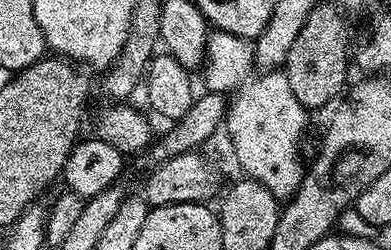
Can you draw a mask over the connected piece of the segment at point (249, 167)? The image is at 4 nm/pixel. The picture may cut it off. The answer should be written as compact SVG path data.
M268 70L257 78L253 84L248 84L236 96L236 101L231 101L226 112L226 132L228 128L228 140L232 143L232 152L240 163L240 168L249 180L262 182L270 194L274 194L277 201L288 202L300 189L300 183L304 180L306 164L300 161L300 143L304 140L304 131L308 128L309 109L294 98L294 90L290 90L290 82L285 78L283 71Z

